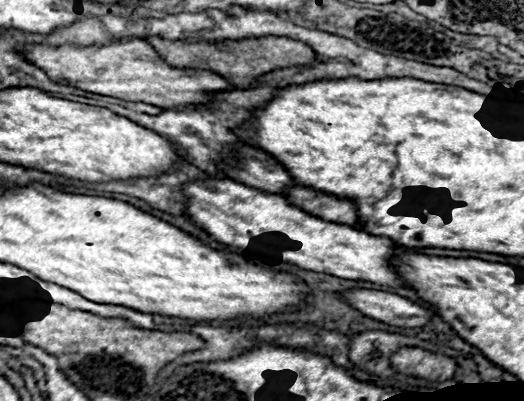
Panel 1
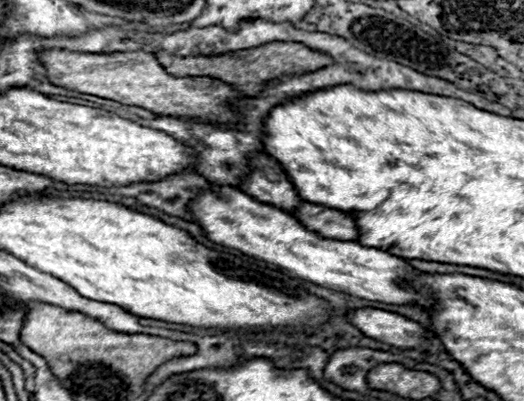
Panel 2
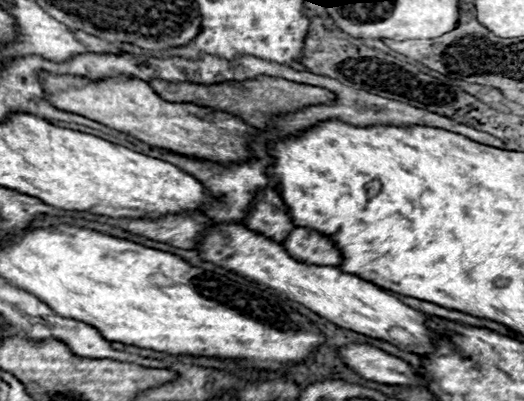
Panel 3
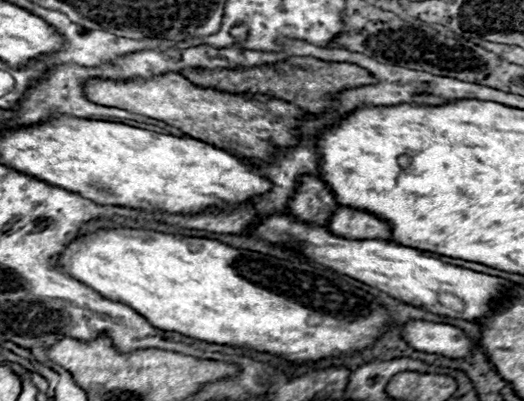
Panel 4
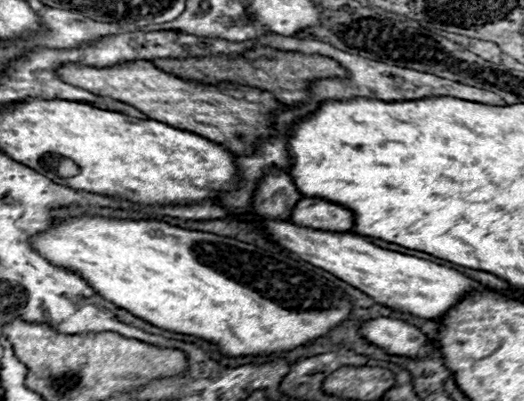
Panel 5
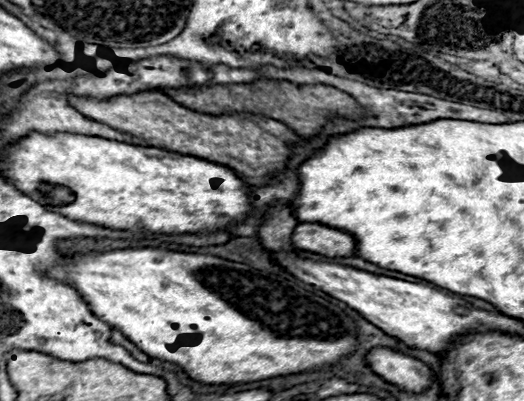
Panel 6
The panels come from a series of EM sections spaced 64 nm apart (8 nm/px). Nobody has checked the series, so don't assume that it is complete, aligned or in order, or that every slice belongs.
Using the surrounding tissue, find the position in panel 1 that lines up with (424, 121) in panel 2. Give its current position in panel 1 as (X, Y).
(425, 107)

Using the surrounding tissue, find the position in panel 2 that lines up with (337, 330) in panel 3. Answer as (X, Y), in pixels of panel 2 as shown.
(362, 303)

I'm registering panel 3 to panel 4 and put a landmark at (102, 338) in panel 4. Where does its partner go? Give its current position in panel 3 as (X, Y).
(55, 350)

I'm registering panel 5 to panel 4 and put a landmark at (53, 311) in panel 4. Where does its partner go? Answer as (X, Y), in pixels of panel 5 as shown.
(2, 286)

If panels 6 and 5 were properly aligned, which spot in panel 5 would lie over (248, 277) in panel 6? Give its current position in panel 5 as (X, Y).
(258, 255)

